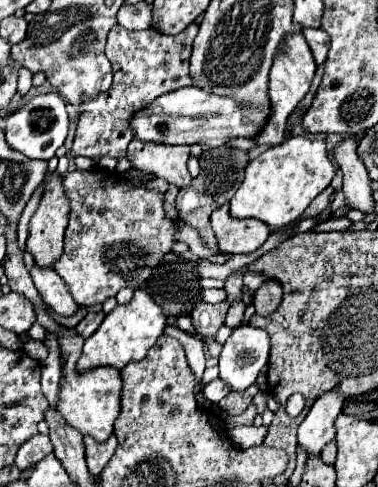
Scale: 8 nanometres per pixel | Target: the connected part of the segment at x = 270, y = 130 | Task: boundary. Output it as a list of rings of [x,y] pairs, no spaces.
[[[301,33],[287,37],[285,51],[281,51],[277,55],[277,59],[273,61],[271,73],[269,73],[269,99],[271,99],[273,113],[269,117],[269,123],[265,125],[265,131],[261,131],[261,135],[255,137],[257,145],[279,145],[279,143],[283,143],[283,139],[285,139],[283,131],[286,129],[287,118],[293,109],[299,105],[299,101],[307,95],[311,81],[313,81],[313,75],[315,75],[315,69],[317,69],[317,65],[315,65],[315,59],[309,51],[305,37]]]

